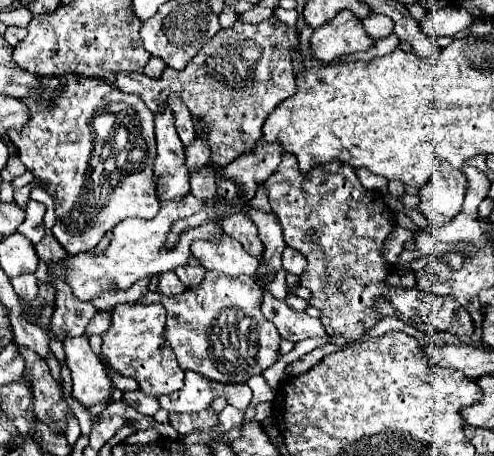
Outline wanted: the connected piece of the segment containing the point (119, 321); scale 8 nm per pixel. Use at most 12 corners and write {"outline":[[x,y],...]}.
{"outline":[[160,302],[116,306],[102,354],[150,396],[180,390]]}

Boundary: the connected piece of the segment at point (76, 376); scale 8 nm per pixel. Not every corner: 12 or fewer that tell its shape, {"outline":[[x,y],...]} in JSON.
{"outline":[[86,336],[64,340],[72,396],[86,408],[112,400],[112,380]]}

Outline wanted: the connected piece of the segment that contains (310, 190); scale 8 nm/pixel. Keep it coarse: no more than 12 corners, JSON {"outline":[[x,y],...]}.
{"outline":[[354,168],[300,172],[266,180],[300,284],[330,336],[360,340],[376,298],[470,336],[450,296],[386,284],[396,218]]}

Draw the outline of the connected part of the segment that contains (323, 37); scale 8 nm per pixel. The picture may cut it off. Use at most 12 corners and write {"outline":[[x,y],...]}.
{"outline":[[342,10],[316,28],[310,56],[332,62],[374,44],[362,22]]}

